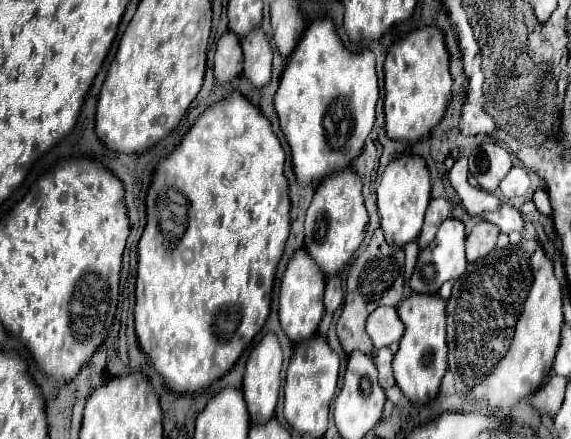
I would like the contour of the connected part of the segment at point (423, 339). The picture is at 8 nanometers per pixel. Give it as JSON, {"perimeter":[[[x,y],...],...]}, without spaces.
{"perimeter":[[[411,293],[397,307],[399,319],[405,325],[405,335],[399,343],[399,351],[393,357],[393,375],[411,403],[425,405],[435,399],[441,379],[447,371],[447,341],[445,341],[445,301],[439,295]]]}

